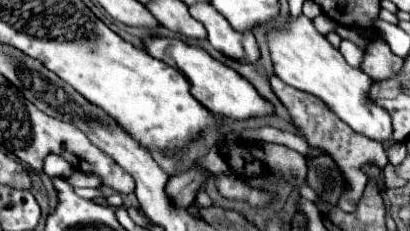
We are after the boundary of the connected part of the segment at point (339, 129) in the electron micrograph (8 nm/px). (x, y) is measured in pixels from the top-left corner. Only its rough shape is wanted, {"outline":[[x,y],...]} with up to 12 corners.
{"outline":[[275,75],[271,91],[309,147],[327,151],[349,189],[353,211],[365,189],[363,165],[387,165],[385,145]]}

